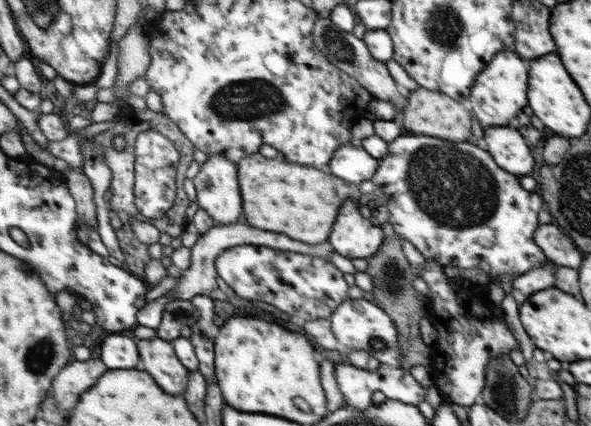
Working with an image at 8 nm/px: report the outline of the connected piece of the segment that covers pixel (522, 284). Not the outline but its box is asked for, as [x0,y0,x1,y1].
[510,262,552,306]

